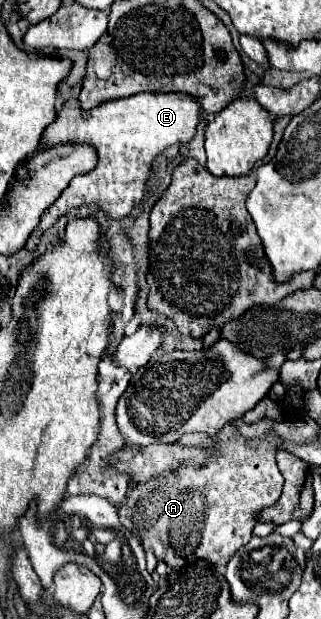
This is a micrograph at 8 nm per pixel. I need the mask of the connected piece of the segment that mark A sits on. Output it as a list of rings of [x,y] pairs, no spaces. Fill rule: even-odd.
[[[235,422],[225,424],[225,428],[217,432],[213,448],[209,448],[213,454],[209,464],[201,468],[195,464],[181,464],[175,474],[169,472],[169,476],[155,476],[145,484],[137,484],[125,498],[125,504],[119,506],[121,524],[141,540],[145,550],[151,550],[157,560],[163,560],[169,568],[183,568],[197,558],[211,564],[227,564],[237,548],[251,540],[259,514],[273,506],[281,496],[283,476],[275,462],[275,452],[281,442],[283,440],[275,430],[267,430],[259,438],[245,438],[239,434]]]

